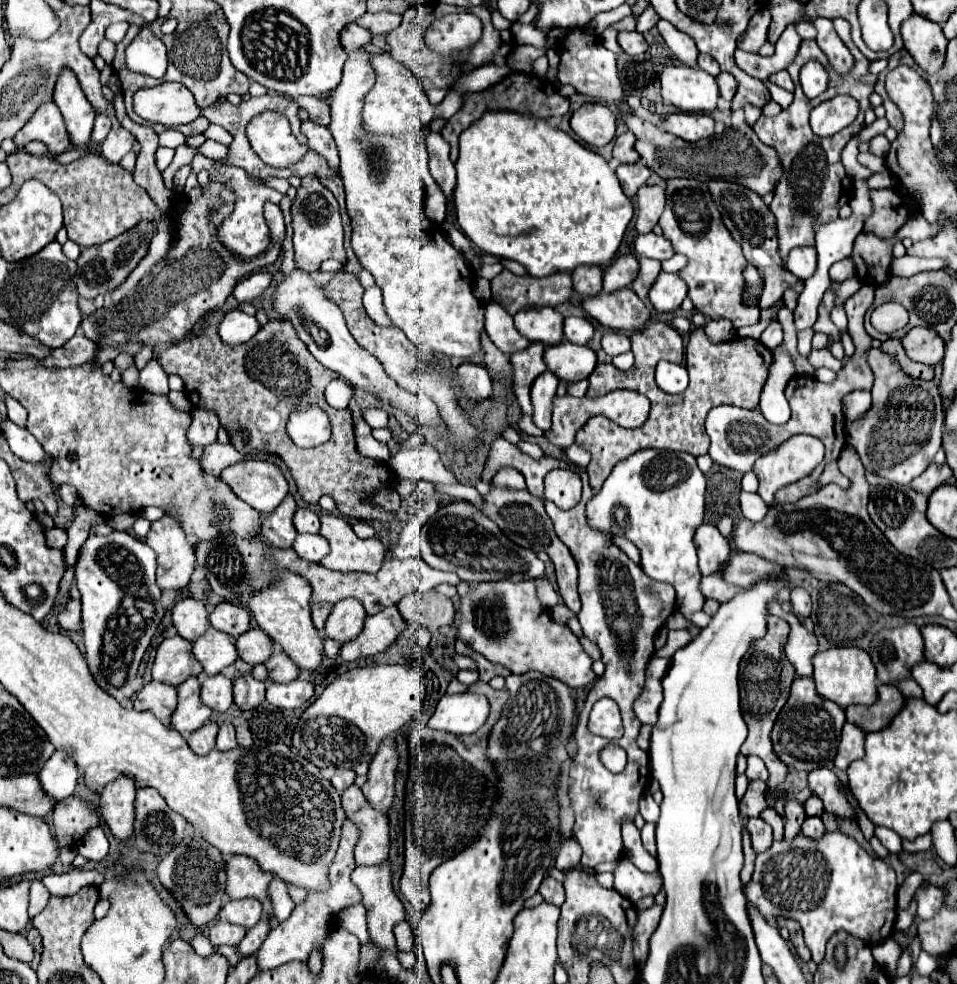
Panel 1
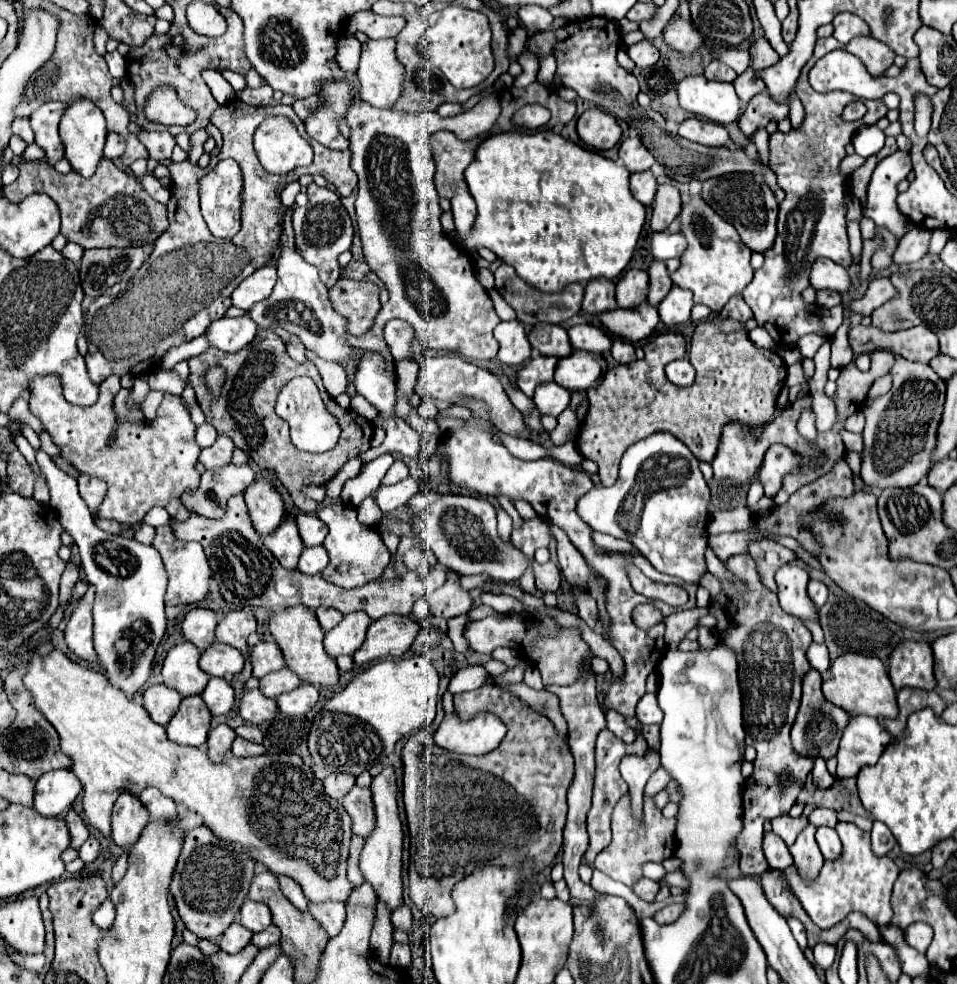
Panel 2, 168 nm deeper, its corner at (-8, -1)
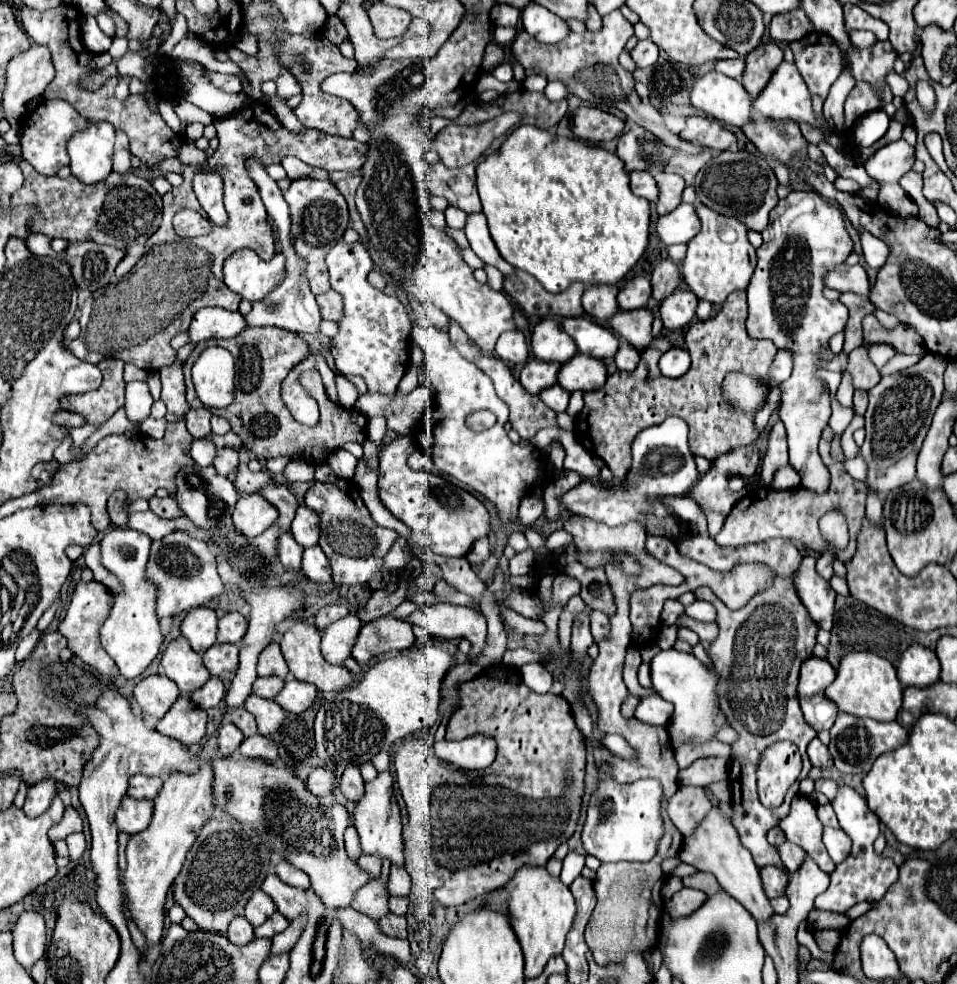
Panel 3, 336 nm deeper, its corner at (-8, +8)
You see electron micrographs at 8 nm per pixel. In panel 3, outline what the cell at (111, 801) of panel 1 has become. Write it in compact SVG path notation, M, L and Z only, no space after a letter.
M125 795L115 813L115 823L117 823L119 831L133 835L133 833L139 833L141 829L145 829L149 825L151 817L153 817L153 801L131 799L129 795Z

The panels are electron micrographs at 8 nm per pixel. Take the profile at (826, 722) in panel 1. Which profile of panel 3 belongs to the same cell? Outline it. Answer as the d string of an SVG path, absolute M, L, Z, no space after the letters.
M811 657L801 665L799 677L799 703L805 715L805 721L819 733L829 731L835 723L835 715L839 709L831 699L825 697L825 687L833 683L835 669L827 659Z

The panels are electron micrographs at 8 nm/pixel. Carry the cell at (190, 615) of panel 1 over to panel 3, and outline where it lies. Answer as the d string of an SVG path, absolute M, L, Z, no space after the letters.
M211 607L191 609L181 621L181 633L191 643L193 651L203 653L215 643L217 635L217 615Z

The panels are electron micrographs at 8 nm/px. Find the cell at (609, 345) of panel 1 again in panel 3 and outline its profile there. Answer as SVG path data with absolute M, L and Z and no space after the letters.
M619 343L619 351L615 355L615 363L619 369L623 371L633 371L639 363L639 351L635 351L635 347L631 347L629 343Z

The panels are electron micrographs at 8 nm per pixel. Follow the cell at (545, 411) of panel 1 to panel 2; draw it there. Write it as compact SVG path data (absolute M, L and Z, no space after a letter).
M551 382L551 384L543 384L535 390L533 402L535 402L535 406L539 408L541 414L559 416L569 406L569 396L571 394L565 388Z

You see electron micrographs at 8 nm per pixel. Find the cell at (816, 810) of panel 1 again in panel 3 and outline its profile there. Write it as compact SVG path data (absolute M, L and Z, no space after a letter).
M827 803L827 805L817 807L817 817L819 817L819 821L821 821L823 825L833 825L833 827L839 827L839 825L837 825L835 811L833 811L833 807L831 807L829 803Z

